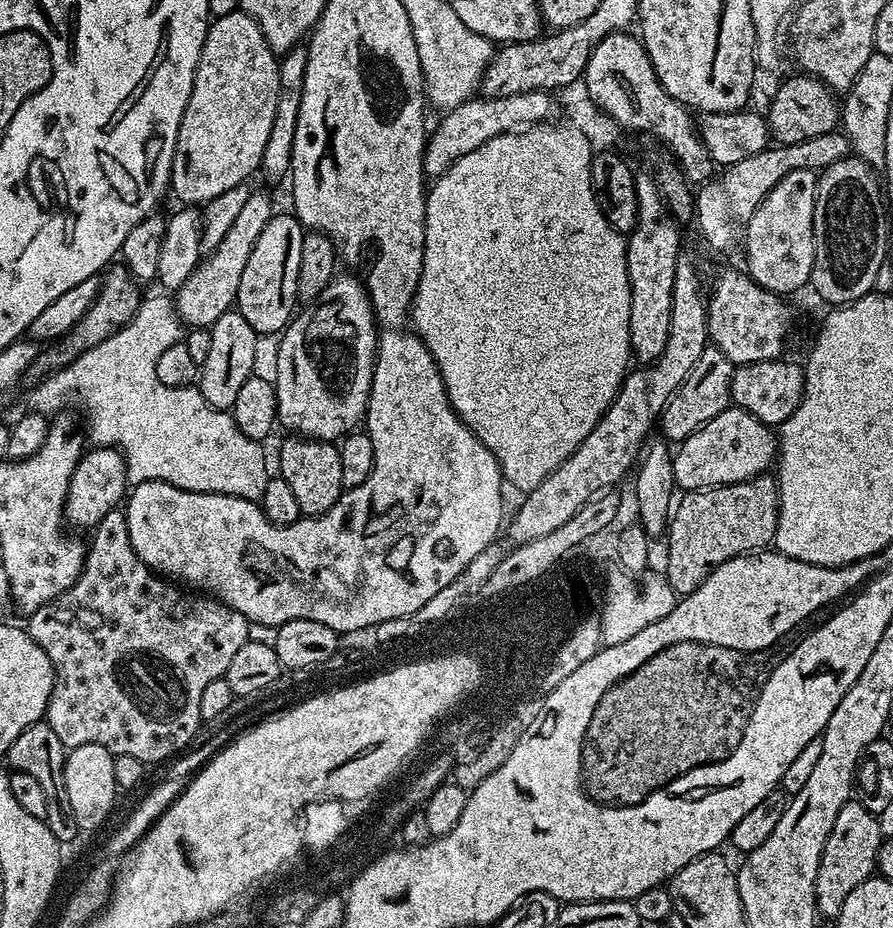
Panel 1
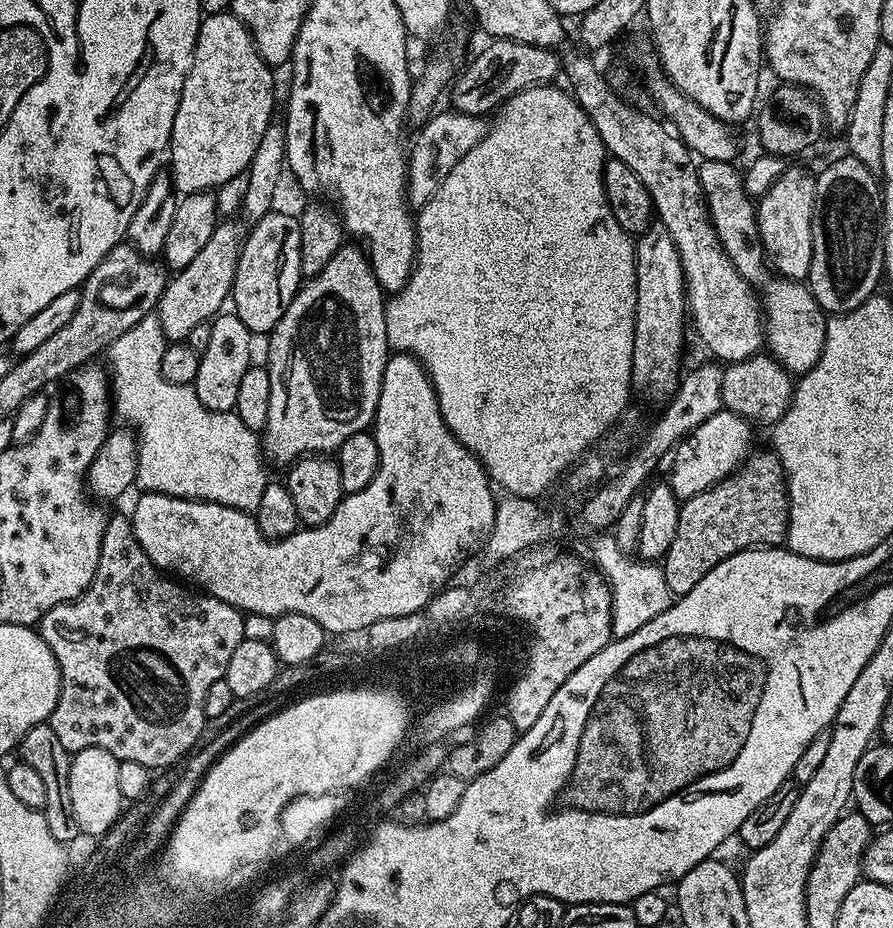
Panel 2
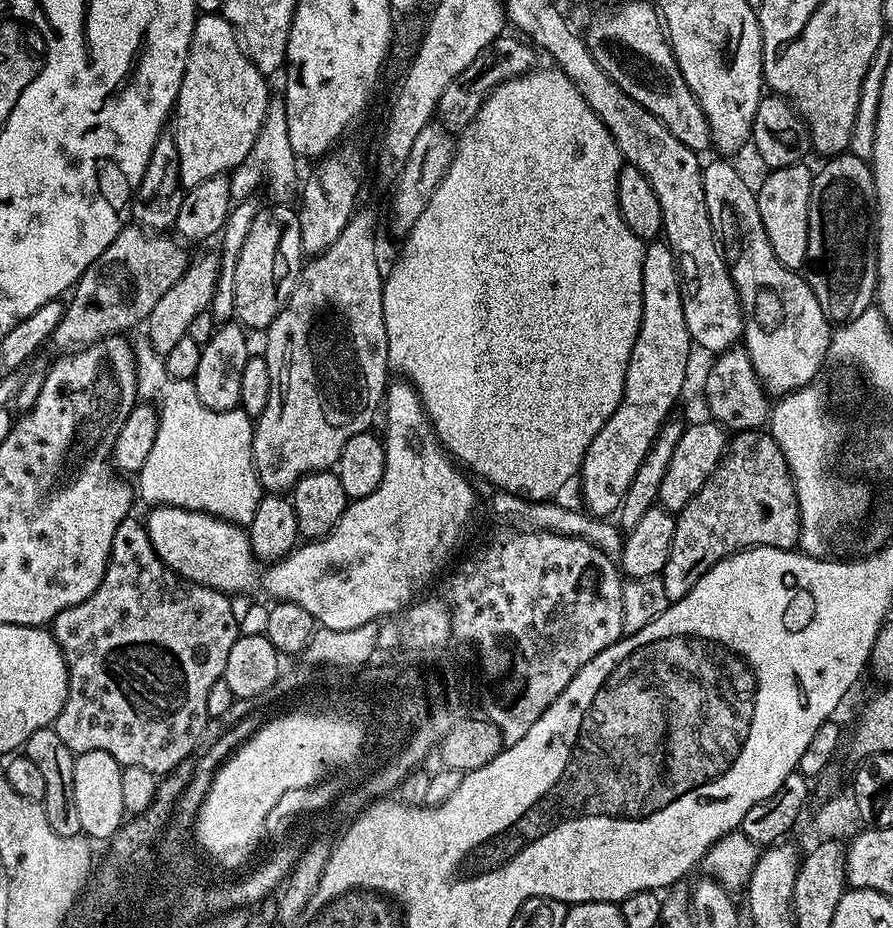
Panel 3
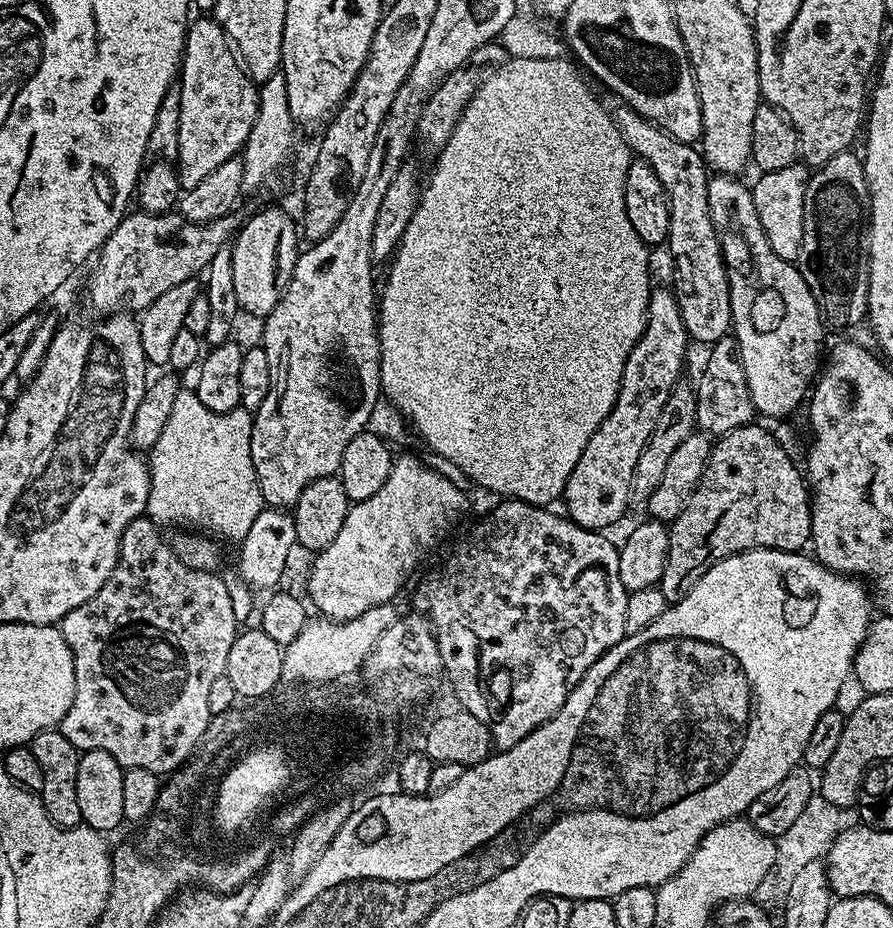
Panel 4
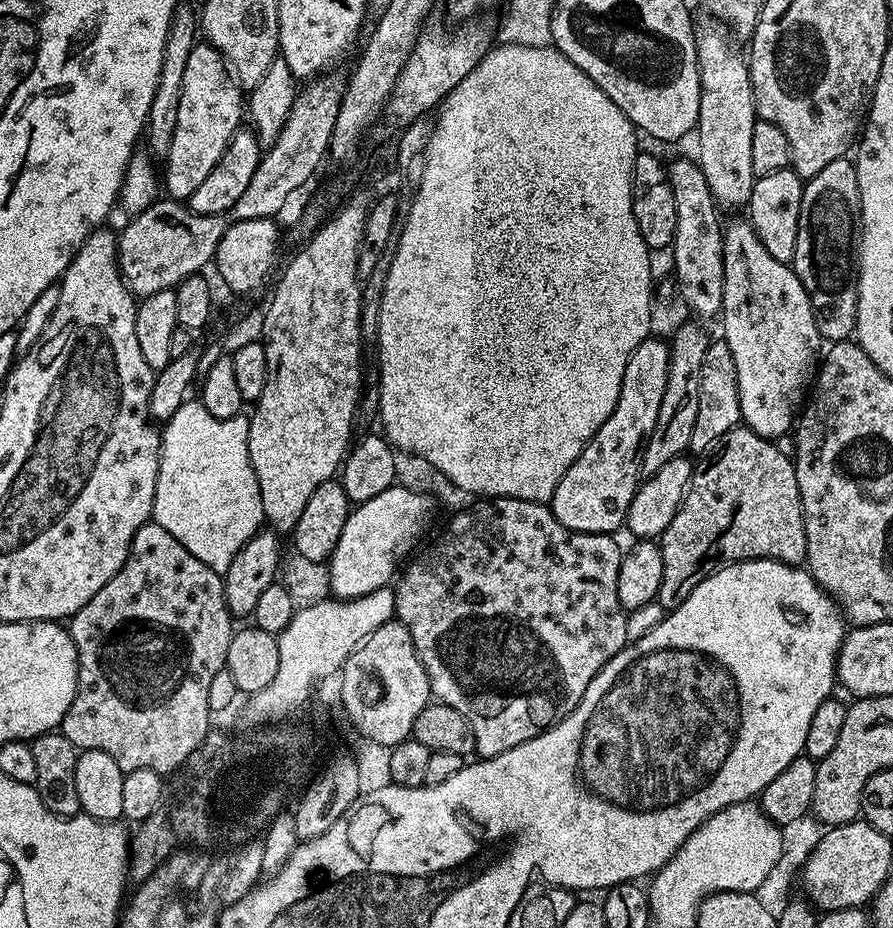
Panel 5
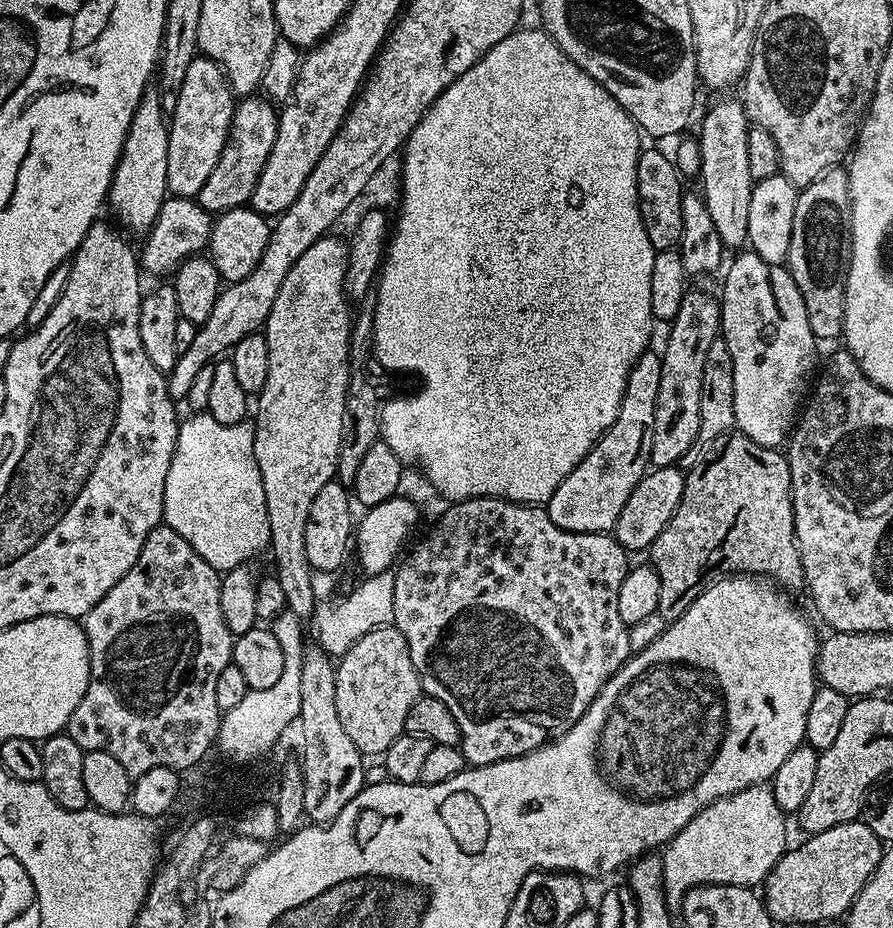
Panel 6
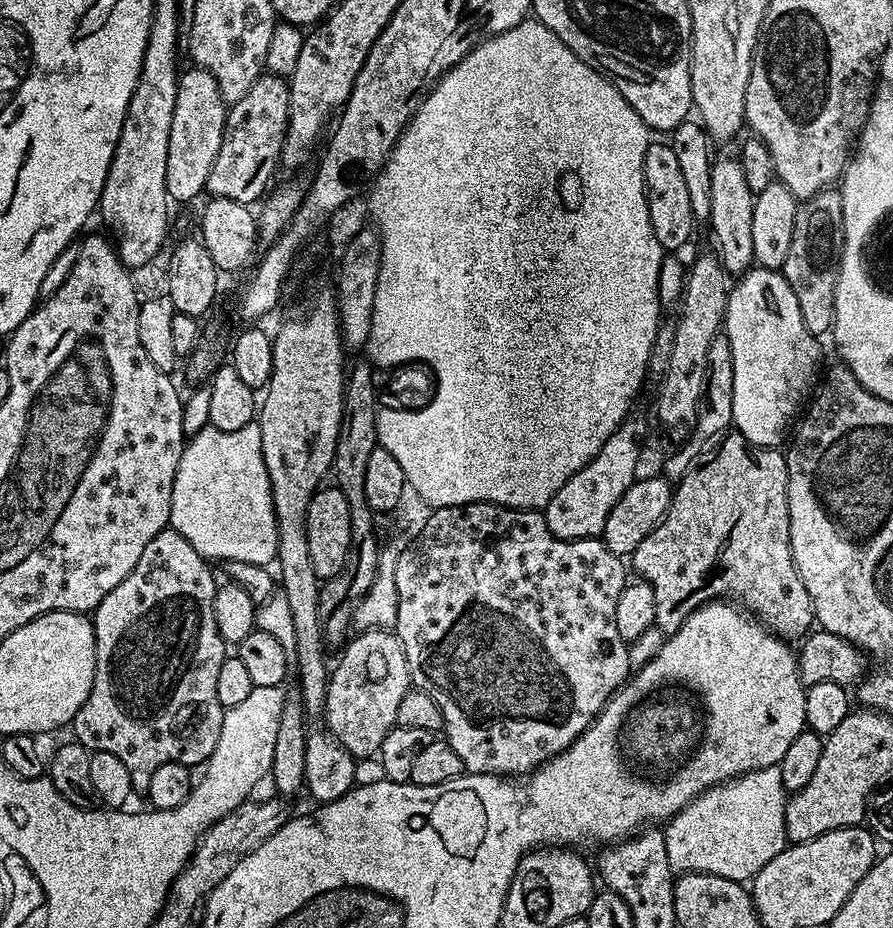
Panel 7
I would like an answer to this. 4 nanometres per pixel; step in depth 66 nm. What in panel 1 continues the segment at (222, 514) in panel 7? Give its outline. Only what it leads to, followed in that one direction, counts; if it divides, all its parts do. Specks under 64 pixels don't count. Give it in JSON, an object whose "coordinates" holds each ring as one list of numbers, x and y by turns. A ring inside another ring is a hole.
{"coordinates":[[141,299,140,309,133,314,128,324,123,324,118,331,114,334,110,334,110,336,102,342,98,342,93,348,86,349,73,364,67,364,60,372,52,373,51,376,39,381,39,383,35,385,36,393,32,396,33,402,36,403,34,404,35,411,43,414,55,414,72,406,68,404,81,404,81,406,84,407,85,414,88,415,88,428,86,424,87,439,91,441,93,445,102,448,119,448,120,451,123,452,126,470,128,471,129,485,135,486,147,480,157,480,158,482,166,482,171,488,181,488,182,490,190,490,191,492,217,492,218,494,237,496,238,498,246,498,247,500,259,502,262,498,262,494,266,490,266,482,270,479,268,460,264,457,265,445,261,443,261,441,246,438,246,434,242,434,242,430,238,430,238,426,233,422,231,411,210,406,206,402,206,398,201,394,199,387,171,388,170,386,162,386,162,382,158,382,158,374,156,373,158,354,164,353,170,346,181,343,181,340,182,325,180,323,180,315,176,312,173,301,171,299]]}

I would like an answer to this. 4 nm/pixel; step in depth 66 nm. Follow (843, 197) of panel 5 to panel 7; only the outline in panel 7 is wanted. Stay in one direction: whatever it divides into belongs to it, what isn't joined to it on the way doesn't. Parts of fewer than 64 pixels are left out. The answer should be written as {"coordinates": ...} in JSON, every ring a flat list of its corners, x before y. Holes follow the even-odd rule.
{"coordinates":[[825,190,814,194,797,207,794,238,790,238,790,254,786,254,782,273,798,298,806,328,817,338,827,337,832,330,836,275,840,273,840,256,843,252,844,219,839,191]]}

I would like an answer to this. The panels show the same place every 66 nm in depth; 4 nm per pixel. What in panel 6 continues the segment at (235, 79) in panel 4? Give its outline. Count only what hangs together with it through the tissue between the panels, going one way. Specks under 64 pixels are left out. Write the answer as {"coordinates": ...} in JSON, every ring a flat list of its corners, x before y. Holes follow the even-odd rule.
{"coordinates":[[198,54,187,67,179,104,170,113,170,151,166,174,173,193,189,198,200,193,228,137,233,107,232,88,228,85,224,71,207,56]]}

